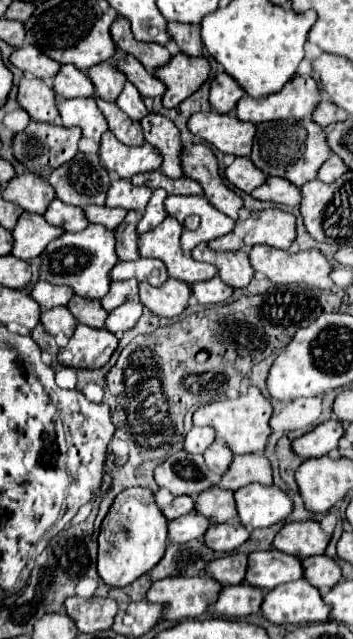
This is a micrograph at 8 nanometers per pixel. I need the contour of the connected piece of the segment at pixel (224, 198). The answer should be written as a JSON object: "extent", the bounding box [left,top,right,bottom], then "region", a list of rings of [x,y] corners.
{"extent":[182,144,244,220],"region":[[[206,144],[184,146],[182,168],[184,176],[202,184],[204,196],[210,200],[210,204],[214,204],[214,208],[238,220],[238,210],[244,206],[244,200],[224,184],[218,172],[218,158]]]}

